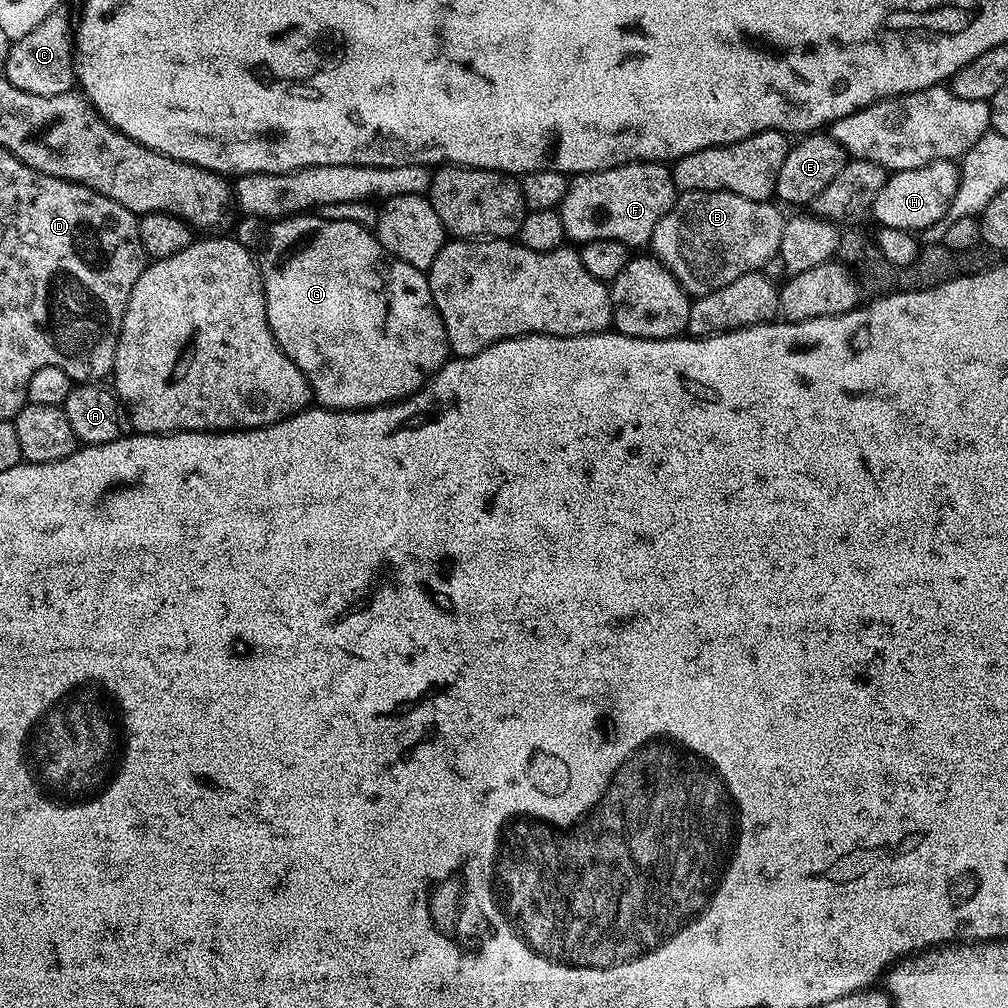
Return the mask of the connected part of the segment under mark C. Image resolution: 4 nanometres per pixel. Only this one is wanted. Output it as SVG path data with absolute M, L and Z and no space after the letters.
M64 10L51 12L26 38L11 41L8 57L2 66L3 79L9 80L18 90L26 90L26 94L53 96L73 91L77 83L76 53L74 47L74 24L68 21Z

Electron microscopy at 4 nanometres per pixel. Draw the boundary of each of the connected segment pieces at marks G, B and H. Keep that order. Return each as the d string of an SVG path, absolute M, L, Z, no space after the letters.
M297 214L277 219L269 224L272 225L268 228L268 237L265 238L260 252L258 251L260 275L264 277L268 325L278 346L295 362L298 370L302 370L302 374L307 378L315 403L329 410L363 410L407 400L409 396L419 392L450 356L448 335L442 318L438 314L438 306L430 294L427 275L421 269L390 255L369 229L349 220L327 220L318 214Z
M680 192L672 209L654 226L651 255L674 274L689 297L722 290L742 274L760 272L778 255L786 216L775 206L729 192Z
M935 160L921 168L893 172L882 190L878 190L878 198L874 198L872 203L871 215L876 216L880 228L923 233L924 229L934 226L934 222L946 214L959 185L960 169L954 160Z

